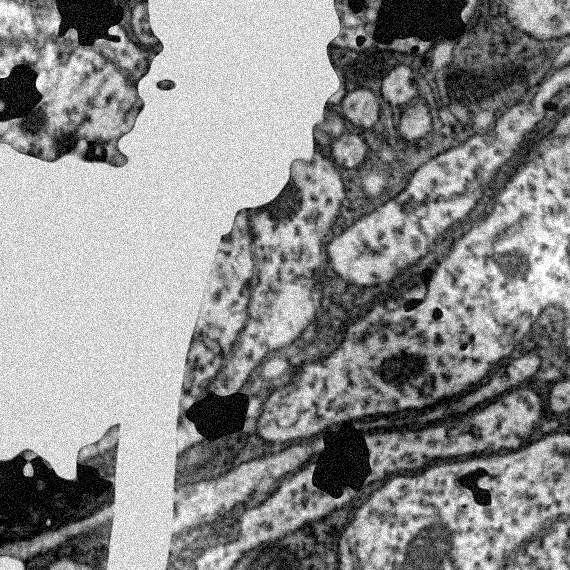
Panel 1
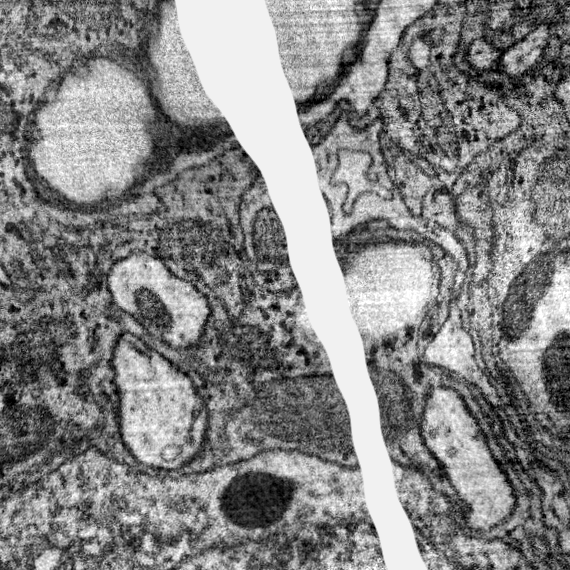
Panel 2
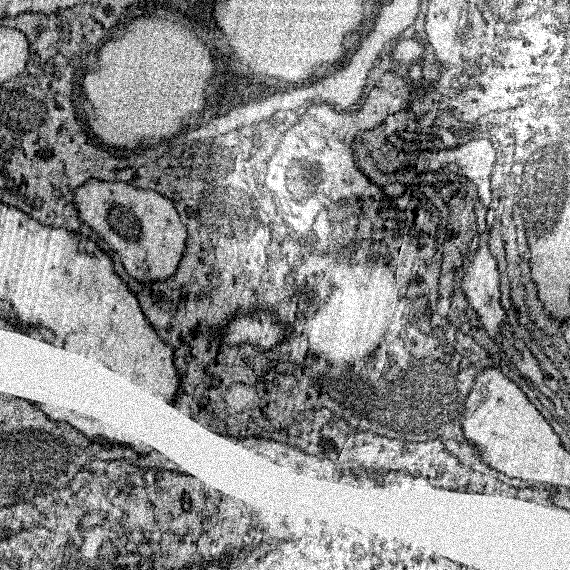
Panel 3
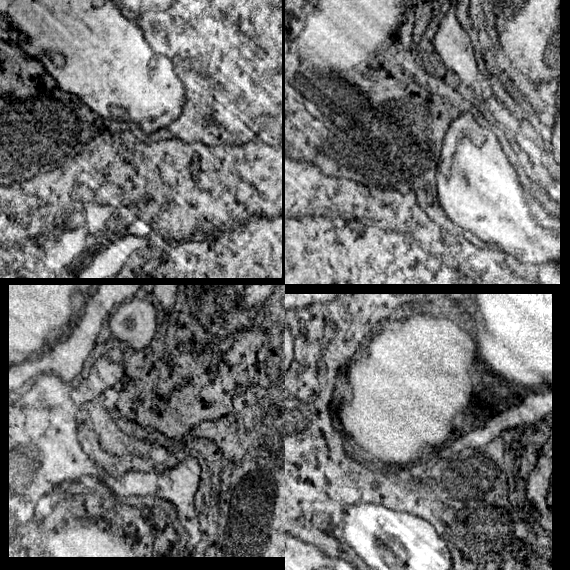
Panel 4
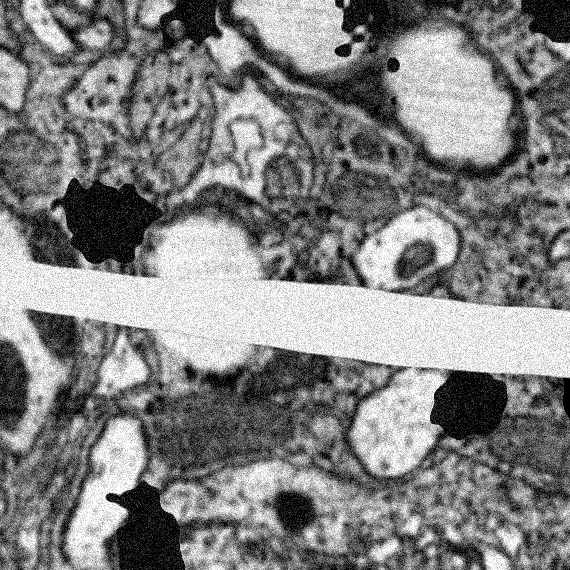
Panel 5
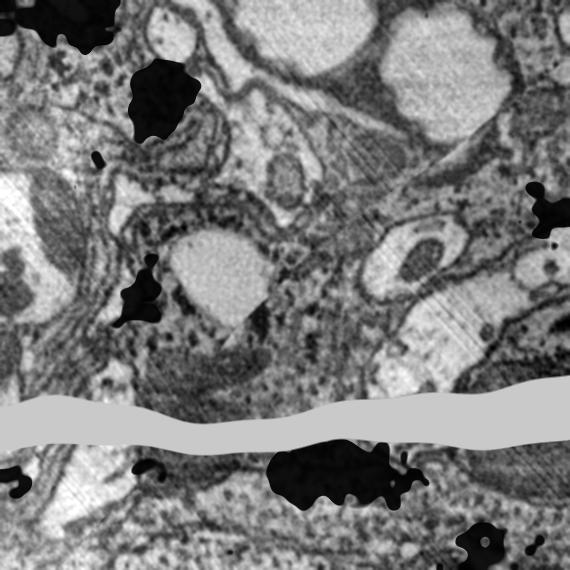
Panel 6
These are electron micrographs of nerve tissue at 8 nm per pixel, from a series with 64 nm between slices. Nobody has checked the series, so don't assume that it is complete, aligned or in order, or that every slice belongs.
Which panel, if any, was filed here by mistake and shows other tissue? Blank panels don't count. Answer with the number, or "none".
1

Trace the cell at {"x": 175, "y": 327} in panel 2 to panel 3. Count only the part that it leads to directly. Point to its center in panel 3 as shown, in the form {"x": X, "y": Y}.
{"x": 146, "y": 230}

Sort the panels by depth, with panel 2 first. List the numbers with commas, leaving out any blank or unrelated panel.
2, 5, 6, 4, 3

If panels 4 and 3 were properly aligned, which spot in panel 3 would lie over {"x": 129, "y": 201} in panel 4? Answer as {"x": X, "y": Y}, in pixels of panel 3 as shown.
{"x": 122, "y": 529}

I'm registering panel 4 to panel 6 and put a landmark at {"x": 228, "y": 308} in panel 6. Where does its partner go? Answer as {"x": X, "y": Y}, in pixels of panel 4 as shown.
{"x": 345, "y": 50}

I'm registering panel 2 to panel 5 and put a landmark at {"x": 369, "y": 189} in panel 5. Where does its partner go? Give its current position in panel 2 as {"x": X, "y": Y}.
{"x": 187, "y": 235}

